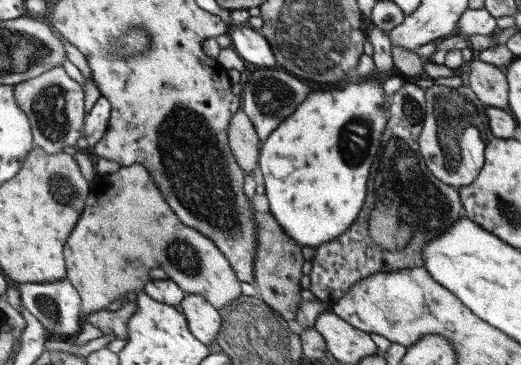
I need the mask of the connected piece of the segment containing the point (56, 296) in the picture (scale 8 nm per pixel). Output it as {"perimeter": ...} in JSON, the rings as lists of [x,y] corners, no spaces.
{"perimeter":[[[63,279],[59,283],[43,283],[43,285],[27,285],[21,283],[19,287],[21,305],[33,313],[35,319],[39,319],[41,327],[47,331],[47,335],[65,335],[75,337],[81,333],[83,327],[83,313],[81,313],[81,297],[75,291],[75,287]]]}

